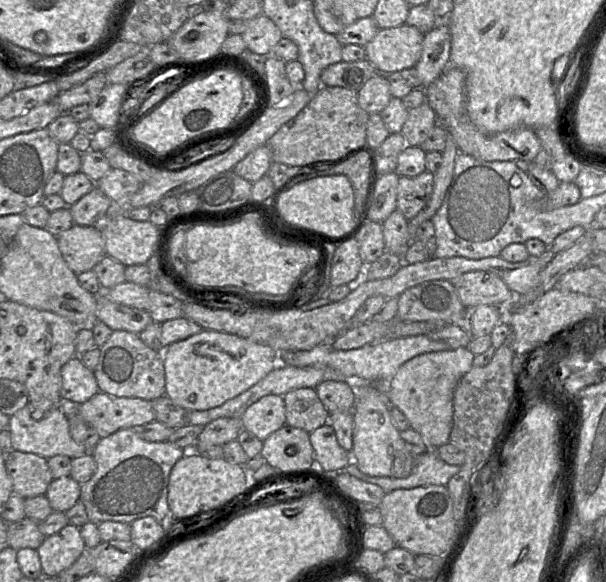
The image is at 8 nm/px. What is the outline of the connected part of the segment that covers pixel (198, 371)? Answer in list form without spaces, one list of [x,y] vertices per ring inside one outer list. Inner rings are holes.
[[[202,330],[171,343],[162,353],[165,395],[186,411],[222,405],[263,379],[279,363],[279,354],[268,345],[215,330]]]

